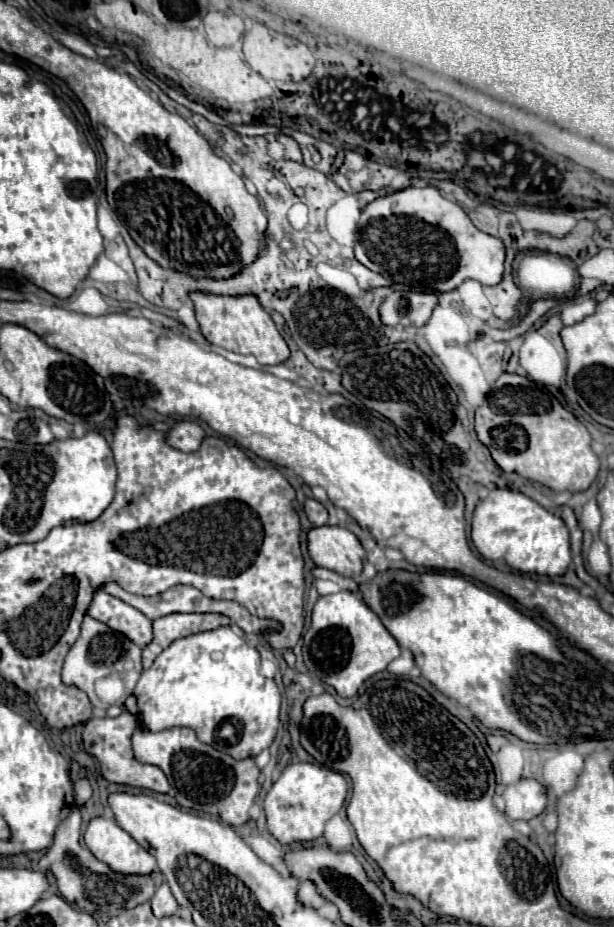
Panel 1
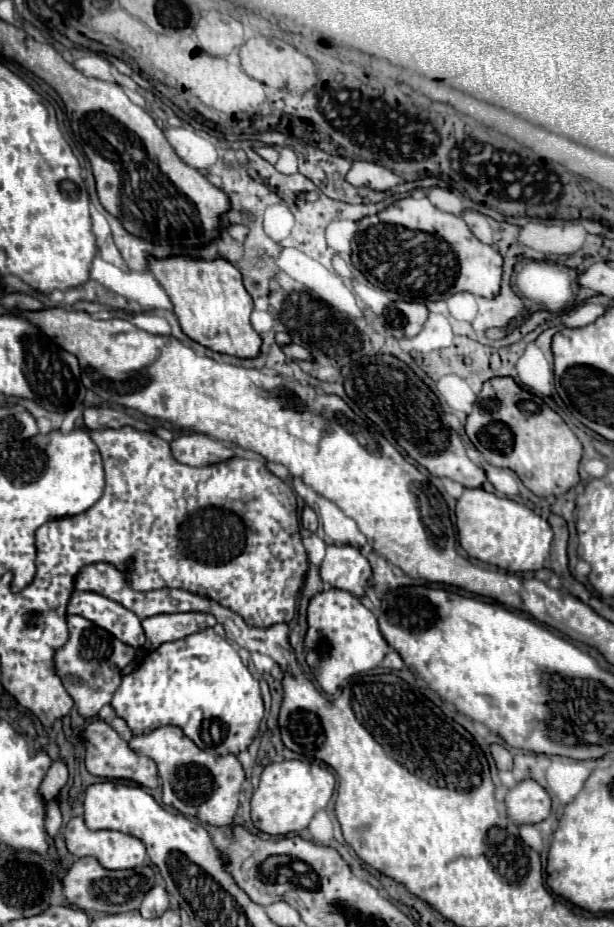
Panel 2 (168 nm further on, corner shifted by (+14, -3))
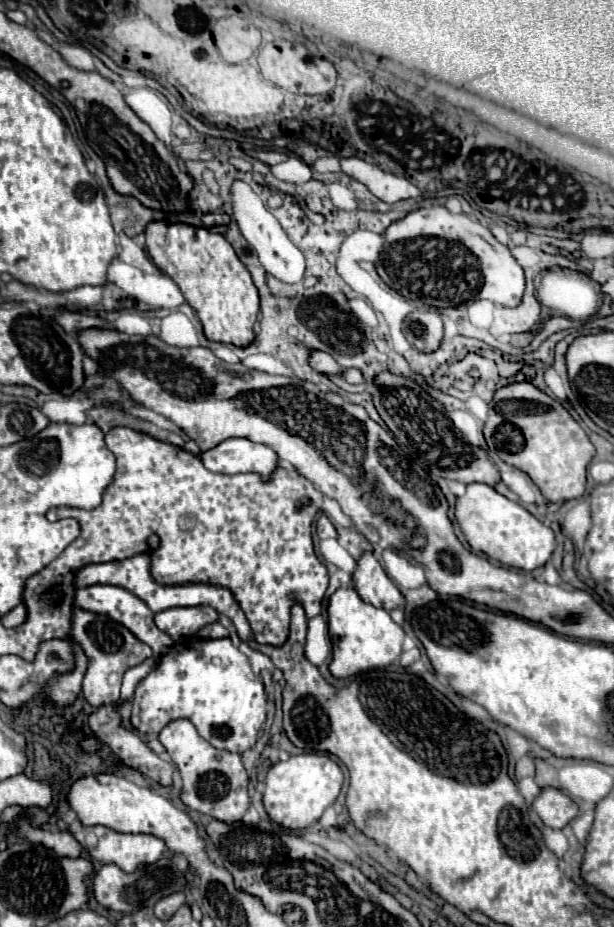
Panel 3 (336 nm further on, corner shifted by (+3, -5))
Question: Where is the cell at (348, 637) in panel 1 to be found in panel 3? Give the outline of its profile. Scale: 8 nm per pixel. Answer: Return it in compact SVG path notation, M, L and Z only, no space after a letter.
M339 588L335 594L331 594L327 604L327 616L329 636L333 642L333 658L329 670L335 678L349 678L359 672L371 668L385 668L393 663L401 665L403 652L419 648L415 641L418 639L412 631L405 632L403 626L397 626L387 610L365 604L353 588Z

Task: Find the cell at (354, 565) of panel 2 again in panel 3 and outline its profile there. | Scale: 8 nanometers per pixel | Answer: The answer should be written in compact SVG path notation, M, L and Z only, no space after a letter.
M371 552L361 554L361 558L357 560L357 568L353 572L353 588L363 602L373 604L377 608L393 610L405 604L403 594L391 582L391 578Z

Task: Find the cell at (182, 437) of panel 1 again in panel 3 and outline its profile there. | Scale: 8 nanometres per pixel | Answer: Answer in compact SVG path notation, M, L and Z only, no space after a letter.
M227 438L215 448L199 452L201 462L207 470L219 474L239 474L239 472L259 472L269 476L277 466L277 454L265 446L255 444L247 438Z

